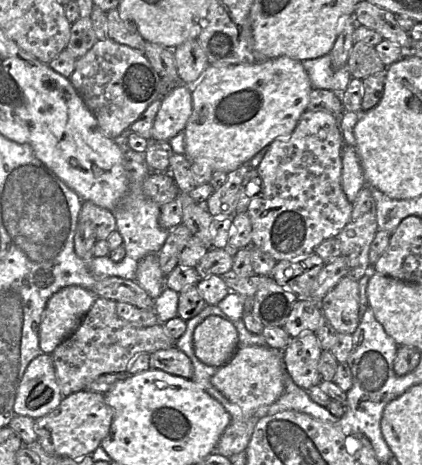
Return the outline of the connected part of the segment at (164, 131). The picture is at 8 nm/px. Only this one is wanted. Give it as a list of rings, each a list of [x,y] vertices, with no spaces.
[[[185,84],[177,85],[161,100],[161,107],[152,128],[152,140],[169,141],[183,132],[192,113],[191,91]]]

